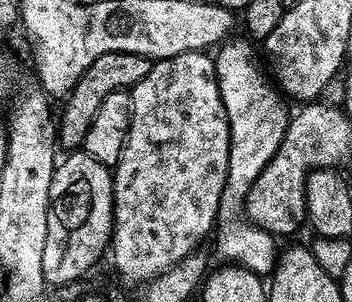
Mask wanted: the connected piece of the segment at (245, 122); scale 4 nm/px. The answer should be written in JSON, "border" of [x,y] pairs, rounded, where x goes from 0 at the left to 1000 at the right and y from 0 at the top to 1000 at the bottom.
{"border":[[[670,123],[631,139],[616,156],[619,179],[605,182],[614,265],[653,414],[653,500],[602,791],[608,788],[608,841],[622,854],[622,871],[690,881],[719,907],[756,914],[776,897],[778,874],[790,864],[795,815],[778,805],[787,801],[781,778],[699,719],[699,666],[710,616],[727,603],[727,583],[739,583],[773,517],[784,517],[830,377],[827,368],[813,368],[818,338],[790,285],[770,268],[756,232],[750,238],[733,222],[733,205],[722,195],[724,142],[696,123]]]}

